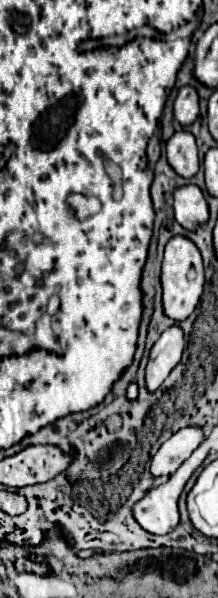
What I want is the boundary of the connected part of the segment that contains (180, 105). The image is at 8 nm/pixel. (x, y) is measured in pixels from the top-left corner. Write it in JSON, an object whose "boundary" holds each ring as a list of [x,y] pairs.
{"boundary":[[[183,86],[175,98],[175,120],[181,126],[195,122],[199,114],[199,94],[193,86]]]}

